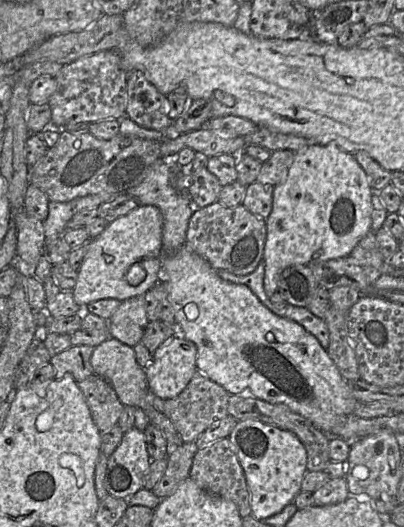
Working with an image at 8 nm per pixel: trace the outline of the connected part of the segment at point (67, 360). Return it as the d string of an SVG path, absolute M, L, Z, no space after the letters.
M72 345L68 349L51 356L50 363L55 370L55 379L62 379L67 373L73 375L76 382L85 380L94 374L91 356L94 347Z

